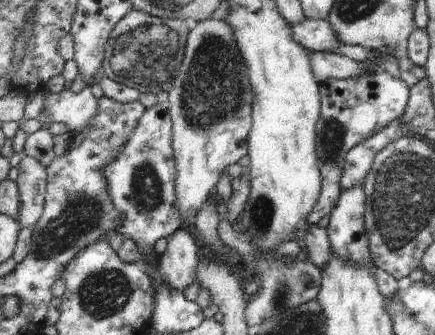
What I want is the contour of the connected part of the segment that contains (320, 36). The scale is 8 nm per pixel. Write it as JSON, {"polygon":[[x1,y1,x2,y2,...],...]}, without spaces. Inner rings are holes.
{"polygon":[[306,19,301,24,292,24,293,32,295,33,296,39,305,47,308,47,312,52,324,52,335,53,334,49,341,44,341,41,338,39,338,36,333,32,331,25,328,23,328,20,313,20]]}

